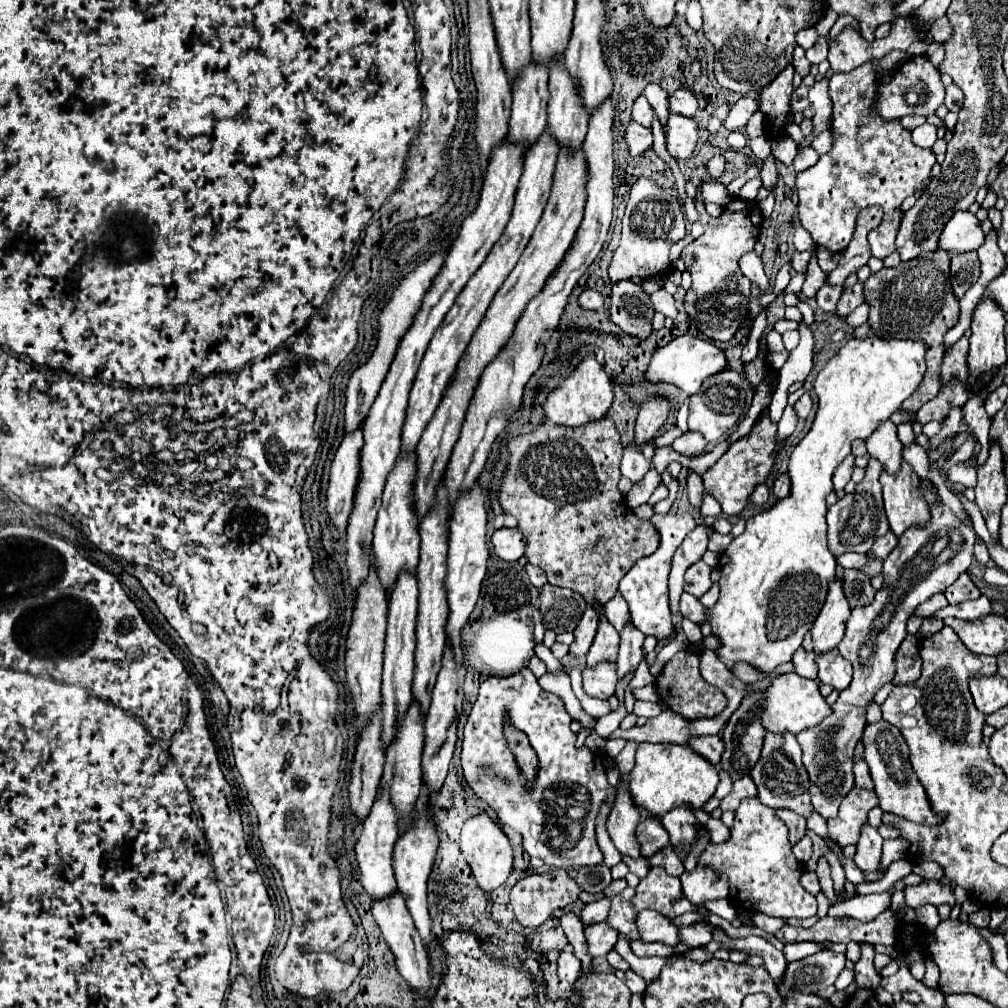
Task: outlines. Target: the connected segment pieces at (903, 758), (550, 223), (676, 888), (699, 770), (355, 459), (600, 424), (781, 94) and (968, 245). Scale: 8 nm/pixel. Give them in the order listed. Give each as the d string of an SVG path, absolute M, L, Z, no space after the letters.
M878 721L866 727L866 749L864 759L870 767L872 779L876 783L874 791L880 799L880 807L886 813L892 813L896 817L924 823L924 825L938 825L944 821L944 813L934 813L932 805L928 801L928 795L918 781L916 773L912 771L912 765L908 761L908 745L904 743L904 737L898 727L890 725L888 721Z
M562 149L558 153L558 163L556 163L556 171L554 171L554 183L552 183L552 193L548 199L548 205L544 209L544 215L528 243L528 247L524 249L522 257L518 259L516 267L512 269L512 273L506 277L506 281L502 283L502 287L498 289L498 293L494 295L482 323L478 325L478 329L472 335L470 345L466 347L466 353L462 355L462 359L458 361L456 373L450 379L444 395L442 395L442 403L438 405L438 411L432 415L430 423L426 425L422 439L416 447L418 453L418 479L414 483L414 497L416 497L416 511L418 517L426 515L426 511L432 507L434 503L434 493L436 493L436 485L442 479L442 473L450 461L452 455L452 447L456 445L458 437L460 437L460 429L464 423L464 415L468 409L468 403L474 395L474 389L480 381L482 371L486 369L486 365L490 365L498 353L502 351L502 347L506 345L506 341L510 339L510 335L514 333L516 321L522 317L528 301L542 291L546 279L550 277L550 273L556 269L556 265L562 261L564 253L570 249L572 239L580 227L582 221L582 213L584 213L584 205L586 205L586 181L588 181L588 163L586 163L586 153L584 149Z
M650 867L648 874L636 887L636 895L632 897L632 905L638 911L654 909L674 919L682 913L698 911L700 905L692 905L680 887L680 879L668 875L662 867Z
M640 743L636 751L636 765L628 773L628 793L634 805L646 815L662 817L674 807L690 805L702 809L704 803L714 795L718 785L718 771L704 757L698 757L686 745L654 745Z
M362 427L346 433L342 445L336 451L330 469L330 485L326 509L330 521L336 525L340 533L346 531L348 517L354 509L356 485L360 481L360 449L362 449Z
M602 419L582 427L554 425L548 431L546 425L542 425L530 435L512 439L508 449L510 467L502 481L500 505L506 513L518 519L518 529L528 539L524 555L532 565L546 573L550 585L580 593L588 605L608 603L616 595L618 581L626 575L626 571L638 559L652 555L660 543L660 535L652 521L636 517L626 505L624 495L618 491L624 447L614 423L610 419Z
M788 65L766 89L762 89L760 99L760 111L766 115L766 137L778 139L784 137L784 129L792 123L792 107L790 107L790 95L794 91L792 87L792 75L794 67Z
M958 211L954 217L946 223L942 235L940 235L940 249L946 251L976 251L984 243L984 231L980 227L980 221L970 211Z

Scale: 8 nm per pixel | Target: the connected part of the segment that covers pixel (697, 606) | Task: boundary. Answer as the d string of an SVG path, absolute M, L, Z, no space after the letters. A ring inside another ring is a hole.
M686 592L682 593L680 613L682 613L682 617L686 617L686 619L698 623L698 625L704 623L704 607L702 607L702 603L700 603L698 599L694 599L692 595L688 595Z

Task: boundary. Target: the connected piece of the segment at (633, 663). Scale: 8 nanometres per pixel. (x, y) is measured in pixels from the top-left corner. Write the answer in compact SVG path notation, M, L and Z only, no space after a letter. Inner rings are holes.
M628 623L620 635L620 653L618 653L618 661L616 661L618 681L622 681L628 673L634 673L636 667L640 665L640 661L644 657L642 641L644 641L644 635L632 623Z

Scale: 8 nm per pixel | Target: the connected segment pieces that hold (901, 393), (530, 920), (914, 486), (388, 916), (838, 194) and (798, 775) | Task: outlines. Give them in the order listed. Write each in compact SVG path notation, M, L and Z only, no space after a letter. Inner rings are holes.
M868 335L864 339L850 339L846 341L846 345L842 345L842 349L828 361L828 365L818 373L816 381L814 381L814 391L818 395L818 411L816 411L816 419L814 419L814 425L812 429L808 431L808 435L794 447L792 455L790 455L790 463L788 463L788 475L792 479L792 491L786 499L780 499L776 501L776 505L768 511L762 511L758 515L754 515L752 519L746 521L746 531L738 537L734 537L734 541L728 545L728 549L720 555L720 597L716 601L714 607L710 607L706 611L706 621L710 623L712 627L712 635L720 639L720 647L716 649L716 655L718 659L728 667L732 669L734 663L738 661L744 661L752 667L756 667L758 671L772 671L776 669L778 665L782 663L788 663L792 661L792 655L794 651L802 645L802 639L804 635L812 629L812 623L814 619L818 617L824 601L826 601L826 593L828 593L828 581L834 579L836 575L836 559L834 555L828 551L828 545L826 545L826 495L832 491L832 473L834 469L840 465L840 461L844 461L844 457L850 455L850 443L854 439L866 439L882 421L890 419L892 413L896 413L900 409L900 405L918 389L922 377L924 377L924 371L926 371L926 361L924 361L924 353L926 353L926 345L922 341L912 341L912 339L880 339L876 335Z
M552 869L548 873L528 875L522 881L518 881L510 891L510 903L512 903L512 909L516 913L518 923L534 929L534 927L542 925L554 911L566 909L568 905L576 903L580 893L582 893L582 887L574 879L570 879L564 869Z
M902 461L900 471L894 475L886 473L884 469L880 475L880 483L884 493L886 517L894 535L900 537L910 525L922 525L922 521L930 517L928 503L918 491L920 477L906 461Z
M394 891L392 895L384 897L384 899L376 899L372 901L372 915L388 943L388 947L392 949L392 953L396 955L396 965L400 975L410 983L410 987L414 987L416 991L428 991L430 987L430 975L428 975L428 955L424 949L424 943L420 939L420 933L406 909L406 897L402 897L400 891Z
M864 63L850 73L834 73L828 81L828 95L834 107L834 147L822 155L814 167L796 173L802 227L812 235L818 247L840 253L854 235L858 213L866 207L880 205L884 217L882 223L868 233L868 243L872 255L884 259L896 249L894 237L902 217L900 203L908 195L914 195L918 185L928 181L936 155L930 149L914 145L910 131L906 131L898 119L886 121L876 113L874 101L878 97L878 81L872 63Z
M774 733L766 735L762 755L752 769L752 779L758 787L758 799L764 805L768 805L772 809L790 809L790 811L802 815L804 819L810 817L810 813L812 813L812 803L810 803L810 793L808 793L810 781L808 781L808 773L802 765L802 749L794 735L790 735L790 733L782 733L782 737L778 737Z

